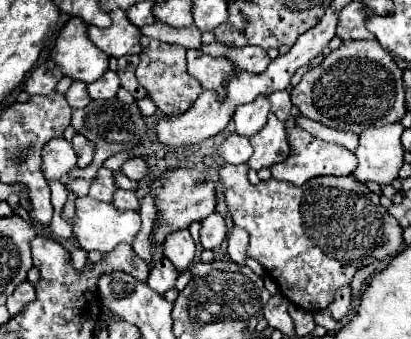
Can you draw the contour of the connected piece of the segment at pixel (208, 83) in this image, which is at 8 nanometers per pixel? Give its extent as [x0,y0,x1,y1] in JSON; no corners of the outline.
[188,49,234,95]

